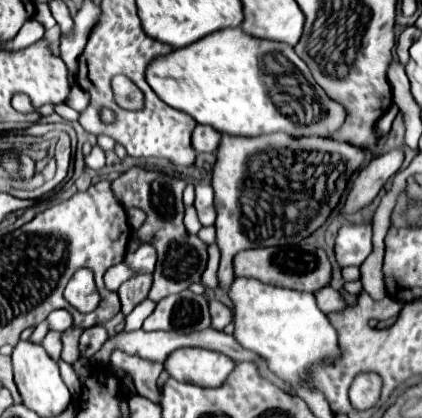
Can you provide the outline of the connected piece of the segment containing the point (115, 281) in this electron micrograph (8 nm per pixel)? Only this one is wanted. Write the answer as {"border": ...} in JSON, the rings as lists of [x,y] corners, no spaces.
{"border":[[[118,263],[118,265],[110,267],[110,271],[106,271],[106,275],[104,275],[104,285],[106,285],[110,291],[118,291],[118,287],[120,287],[126,279],[130,279],[130,277],[132,277],[130,269],[124,267],[124,263]]]}

